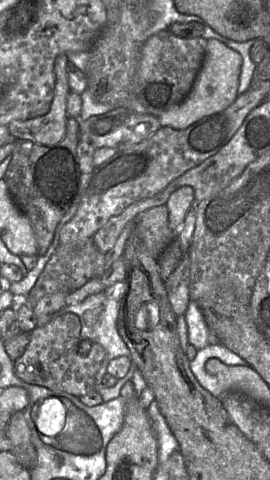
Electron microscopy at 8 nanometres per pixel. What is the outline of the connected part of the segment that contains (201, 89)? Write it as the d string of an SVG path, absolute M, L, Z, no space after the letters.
M208 39L202 67L186 98L178 105L158 115L163 127L186 129L198 120L219 113L231 105L238 96L241 55L216 39Z

